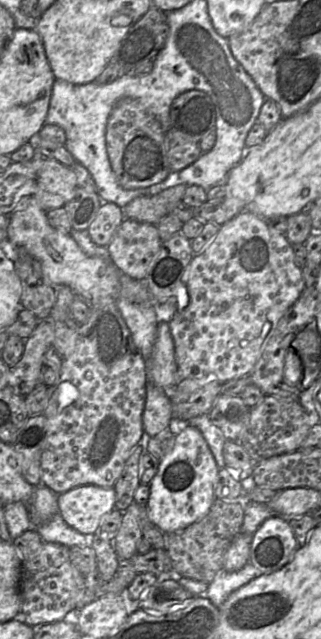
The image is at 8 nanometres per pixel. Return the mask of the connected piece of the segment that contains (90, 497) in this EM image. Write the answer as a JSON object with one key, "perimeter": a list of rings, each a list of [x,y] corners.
{"perimeter":[[[83,485],[58,495],[59,513],[71,528],[93,536],[101,520],[115,509],[115,500],[114,487]]]}

